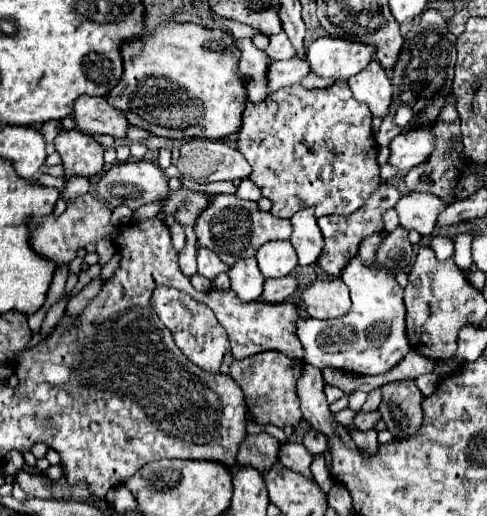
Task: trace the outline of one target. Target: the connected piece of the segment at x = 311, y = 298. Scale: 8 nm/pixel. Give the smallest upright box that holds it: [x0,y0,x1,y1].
[303,281,351,319]

